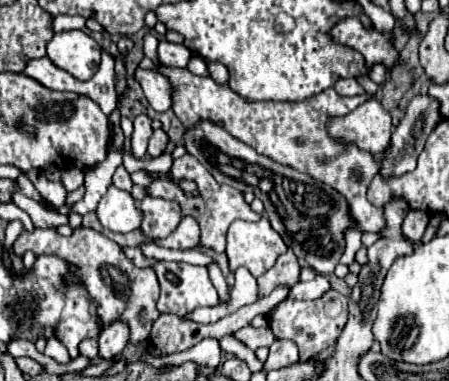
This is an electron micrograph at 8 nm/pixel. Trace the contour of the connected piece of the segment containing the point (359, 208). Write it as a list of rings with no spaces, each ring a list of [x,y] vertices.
[[[150,33],[144,37],[144,55],[154,61],[154,71],[164,75],[170,81],[172,89],[172,109],[176,117],[184,125],[194,125],[202,119],[220,121],[224,129],[236,137],[238,141],[250,145],[254,151],[272,157],[276,163],[292,167],[300,173],[310,175],[312,179],[336,189],[344,195],[348,203],[348,217],[352,221],[350,227],[344,229],[346,249],[340,257],[340,263],[350,265],[354,263],[354,253],[360,249],[362,233],[378,233],[382,229],[382,209],[374,207],[366,199],[368,185],[372,183],[374,175],[380,171],[380,165],[374,161],[370,151],[358,149],[354,143],[342,143],[328,135],[328,119],[348,115],[352,109],[362,105],[368,99],[374,99],[372,93],[362,93],[354,97],[342,97],[334,89],[326,89],[310,99],[296,101],[296,103],[280,103],[280,101],[256,101],[248,103],[242,101],[228,85],[218,85],[210,77],[198,77],[188,69],[172,69],[158,61],[158,39]]]

